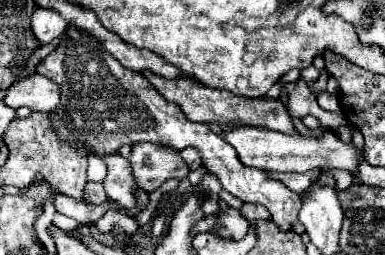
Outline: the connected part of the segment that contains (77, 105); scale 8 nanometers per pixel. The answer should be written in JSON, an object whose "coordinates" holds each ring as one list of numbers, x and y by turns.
{"coordinates":[[69,25,65,29,65,39,55,47,53,53,47,55,45,61,41,61,37,65,37,73,45,75,47,79,55,81,61,85,63,93,61,93,61,105,57,111,53,111,53,119,51,123,57,127,57,133,63,139,77,139,77,141,87,141,89,145,93,145,93,153,95,155,105,155,105,153,115,153,121,145,135,145,141,141,149,141,149,143,161,143,161,145,169,145,177,151,185,149,185,147,195,147,199,149,201,157,203,157,203,165,221,181,223,189,227,189,231,195,239,197,243,203,259,203,263,207,269,209,273,223,279,225,279,229,287,229,287,231,295,231,295,233,303,233,303,225,297,219,299,213,299,195,293,193,291,189,287,189,281,181,269,179,265,171,261,169,249,169,245,165,241,165,235,149,225,143,217,133,213,133,205,123,195,123,189,121,181,109,175,103,169,103,163,95,159,95,153,85,141,75,141,73,133,73,129,69,125,69,117,59,113,59,109,53,105,53,103,45,97,43,91,35,87,35,85,31]]}

